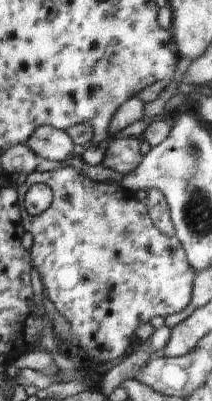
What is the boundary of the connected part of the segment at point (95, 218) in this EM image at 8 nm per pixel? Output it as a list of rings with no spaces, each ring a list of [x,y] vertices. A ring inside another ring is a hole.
[[[62,167],[43,173],[29,173],[17,189],[23,230],[31,232],[32,265],[39,272],[44,292],[55,308],[70,324],[74,344],[90,364],[113,362],[127,354],[131,337],[141,324],[154,316],[167,318],[181,312],[191,302],[192,284],[196,275],[189,264],[181,241],[164,235],[151,220],[145,202],[125,189],[120,183],[92,181],[73,167]],[[43,182],[51,188],[53,200],[40,215],[32,216],[25,210],[24,196],[30,186]]]

